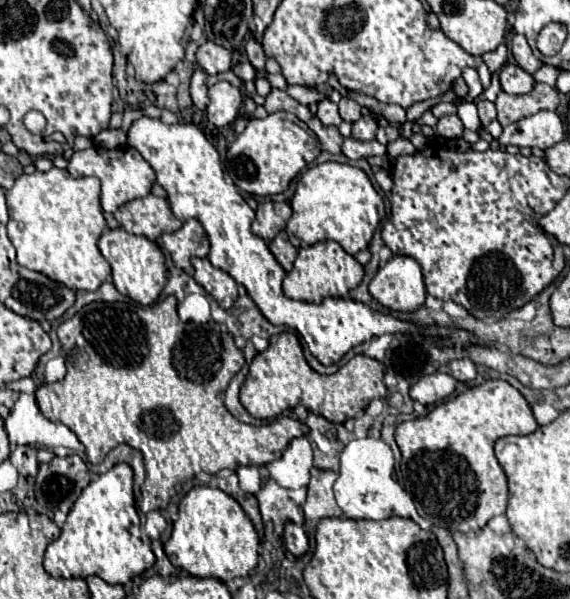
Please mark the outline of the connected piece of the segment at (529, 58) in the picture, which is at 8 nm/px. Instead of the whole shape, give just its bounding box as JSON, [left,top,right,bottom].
[510,34,542,72]

